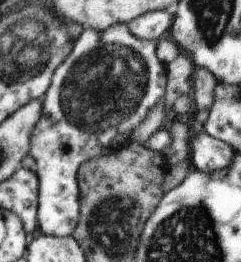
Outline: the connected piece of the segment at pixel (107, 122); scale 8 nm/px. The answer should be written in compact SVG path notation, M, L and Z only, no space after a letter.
M120 22L108 28L107 31L100 32L100 30L94 30L94 28L86 27L84 32L80 35L80 38L74 45L72 54L64 61L62 66L56 70L54 78L52 79L51 87L48 89L47 95L44 96L44 116L40 118L40 124L36 124L34 132L32 132L32 146L31 156L35 159L37 166L37 175L39 176L40 185L40 200L39 200L39 230L43 234L50 234L52 236L66 237L74 234L76 227L80 222L81 208L83 199L82 190L80 190L80 178L79 170L82 164L91 158L98 158L102 155L108 155L123 148L126 148L132 142L132 134L136 131L136 128L144 122L144 116L155 107L156 102L160 100L160 96L164 96L164 90L166 86L166 73L165 65L163 65L156 58L156 44L159 40L144 40L135 34L132 34L130 24L126 22Z

